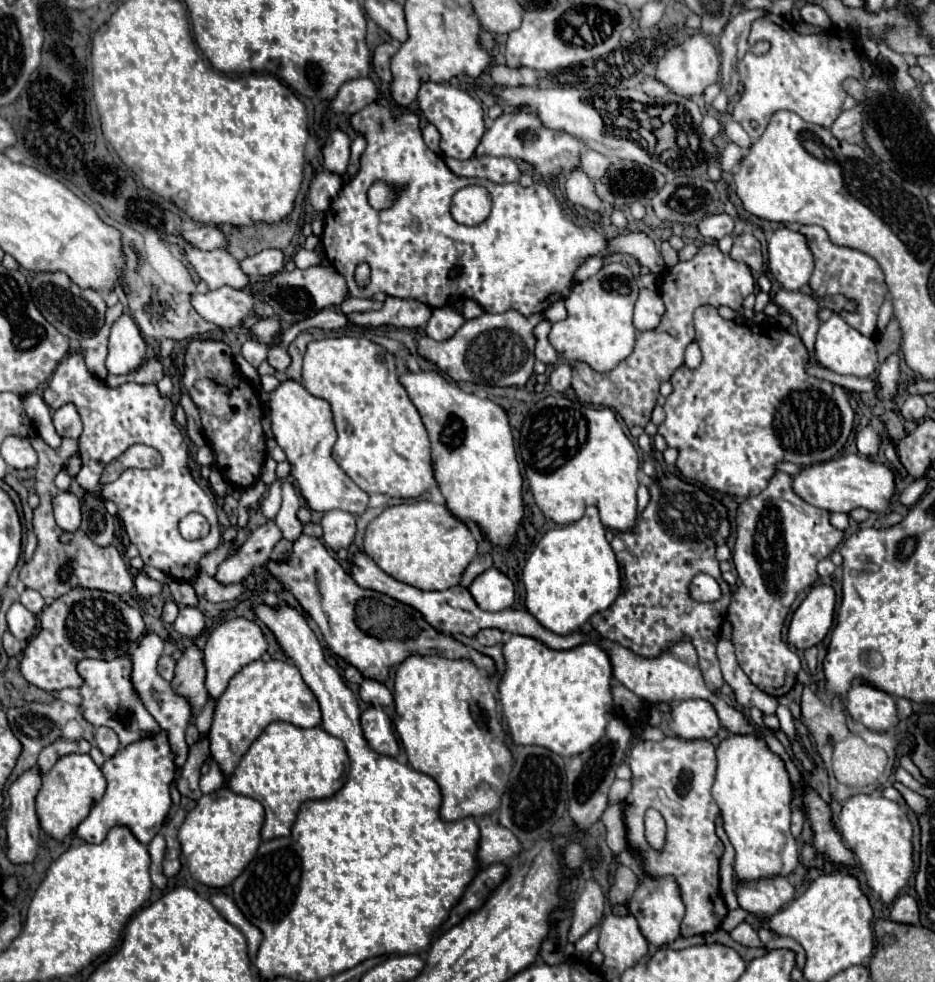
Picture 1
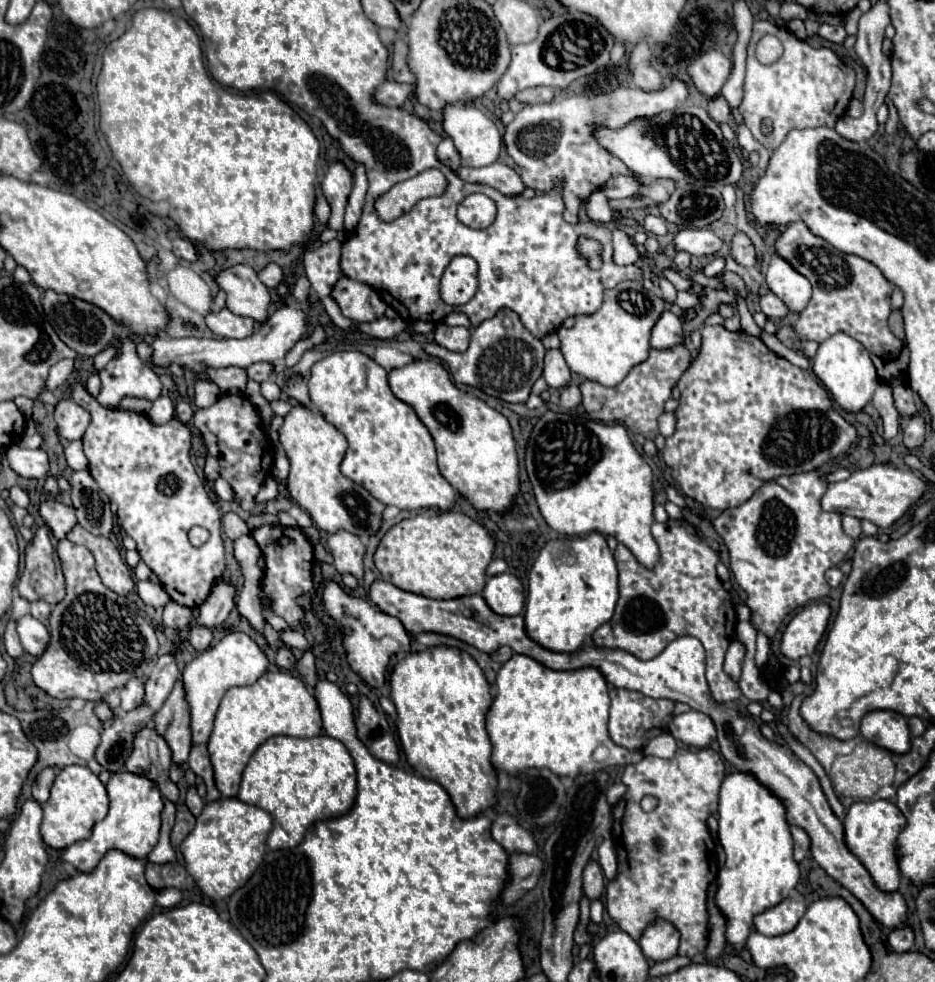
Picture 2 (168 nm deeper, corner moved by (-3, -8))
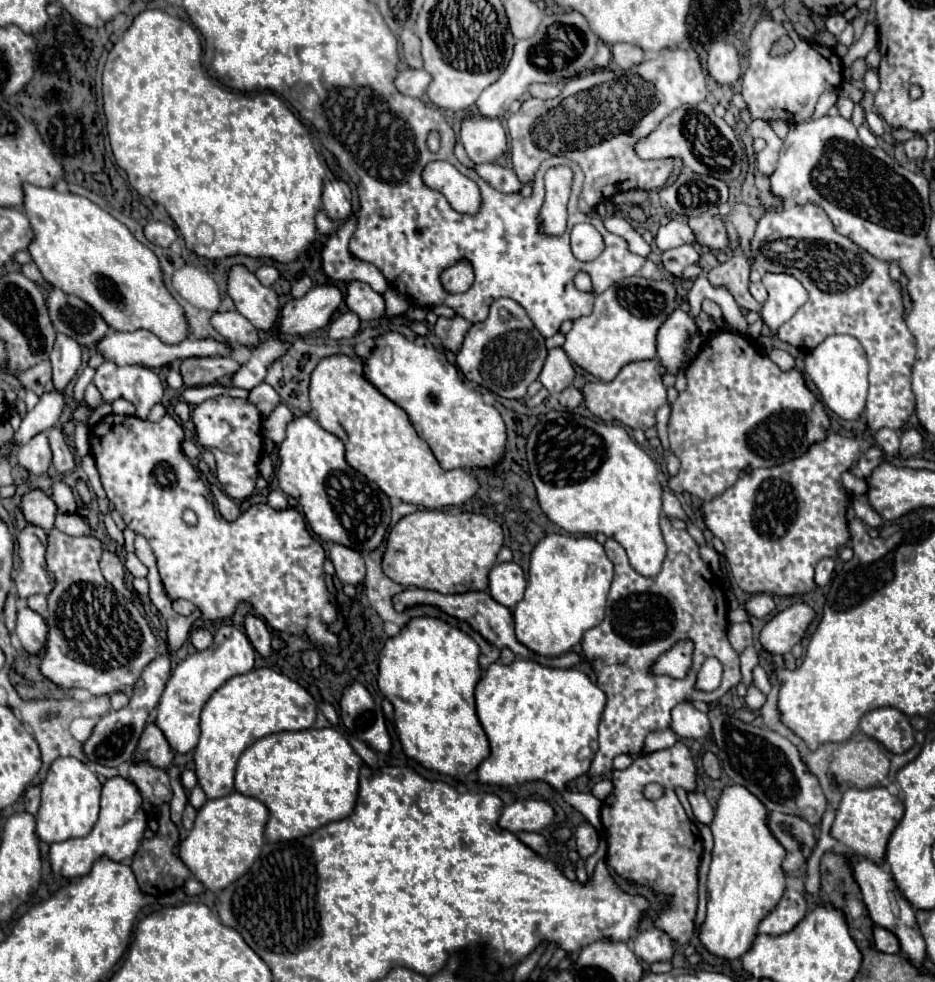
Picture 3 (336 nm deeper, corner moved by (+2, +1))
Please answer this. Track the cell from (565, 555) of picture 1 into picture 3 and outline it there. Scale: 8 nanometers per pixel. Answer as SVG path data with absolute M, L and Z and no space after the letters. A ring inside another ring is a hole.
M546 536L532 552L528 588L512 612L518 642L546 658L566 654L582 640L586 630L598 626L604 619L610 584L612 562L602 544L590 536Z

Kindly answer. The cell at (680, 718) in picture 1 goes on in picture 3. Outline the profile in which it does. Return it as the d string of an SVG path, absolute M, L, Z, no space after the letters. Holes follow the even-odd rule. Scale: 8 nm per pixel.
M682 702L672 710L670 728L682 738L704 738L710 732L710 720L690 702Z

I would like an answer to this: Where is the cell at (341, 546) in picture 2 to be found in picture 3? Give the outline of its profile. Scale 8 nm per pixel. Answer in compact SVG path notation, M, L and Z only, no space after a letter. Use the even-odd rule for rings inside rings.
M332 544L330 560L332 560L332 564L336 568L336 576L340 578L342 584L358 586L364 582L366 568L364 568L362 556L356 550L346 548L342 544Z

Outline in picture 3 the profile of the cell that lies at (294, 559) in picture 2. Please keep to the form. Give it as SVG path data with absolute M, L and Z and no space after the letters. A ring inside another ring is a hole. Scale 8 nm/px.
M110 414L90 432L90 446L108 500L114 502L114 508L122 514L128 528L132 528L138 534L144 534L150 540L168 598L184 598L194 602L202 614L202 620L230 618L236 612L236 606L244 602L258 616L262 616L266 624L276 632L296 636L306 634L312 644L328 648L338 646L338 634L328 630L328 626L336 620L336 608L330 600L330 592L324 582L322 566L326 554L320 542L308 534L302 514L296 508L274 510L268 504L256 504L242 514L244 518L238 518L234 522L217 516L214 504L210 500L210 490L204 486L204 482L198 476L198 470L192 466L192 462L184 456L180 448L182 440L184 430L168 414L156 424L140 420L136 416ZM184 508L192 508L196 512L196 526L188 526L182 520Z

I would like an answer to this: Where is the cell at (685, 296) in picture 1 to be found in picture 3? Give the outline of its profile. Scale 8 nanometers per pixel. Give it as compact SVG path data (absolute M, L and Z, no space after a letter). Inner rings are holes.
M642 360L642 362L630 362L626 364L620 374L608 384L608 382L588 382L584 386L584 402L588 410L598 416L604 422L616 422L624 424L632 430L648 430L656 424L656 410L666 404L666 388L662 384L664 366L658 360Z

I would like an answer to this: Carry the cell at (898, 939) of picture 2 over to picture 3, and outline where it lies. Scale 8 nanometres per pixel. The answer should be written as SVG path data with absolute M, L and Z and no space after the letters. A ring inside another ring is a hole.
M874 928L874 948L880 952L886 952L886 954L898 954L900 952L898 938L886 928Z

